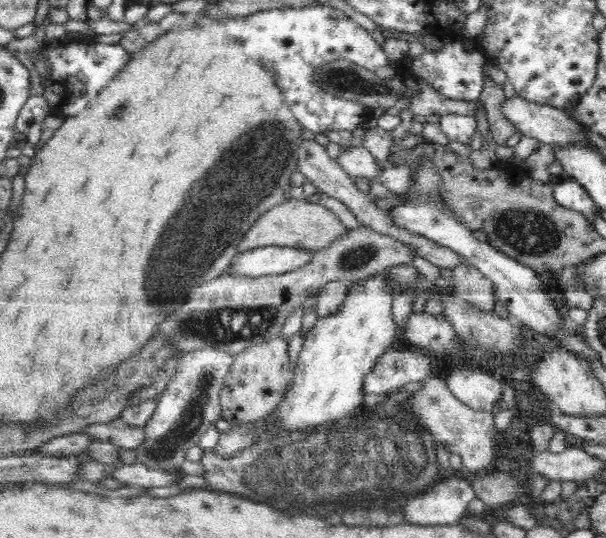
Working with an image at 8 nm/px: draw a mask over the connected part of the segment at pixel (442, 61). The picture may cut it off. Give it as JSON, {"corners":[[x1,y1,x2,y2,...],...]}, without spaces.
{"corners":[[447,37,441,50,425,50,421,54,421,78,439,94,451,100,477,100,483,92,483,65,487,63,481,50,467,50,463,39]]}

